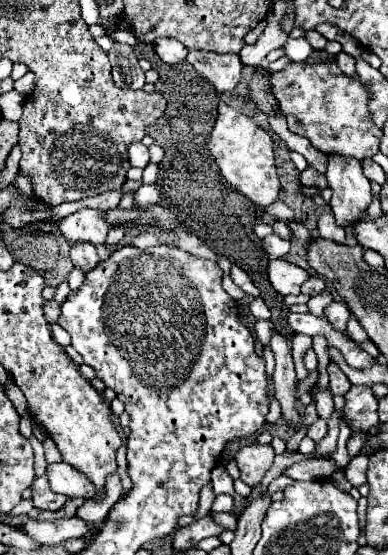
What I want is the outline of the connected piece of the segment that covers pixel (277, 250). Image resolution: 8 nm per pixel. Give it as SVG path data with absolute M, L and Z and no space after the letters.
M271 233L271 235L267 235L267 237L263 239L263 249L267 251L269 259L279 259L279 257L283 257L283 255L289 253L291 241L287 241L287 239Z

